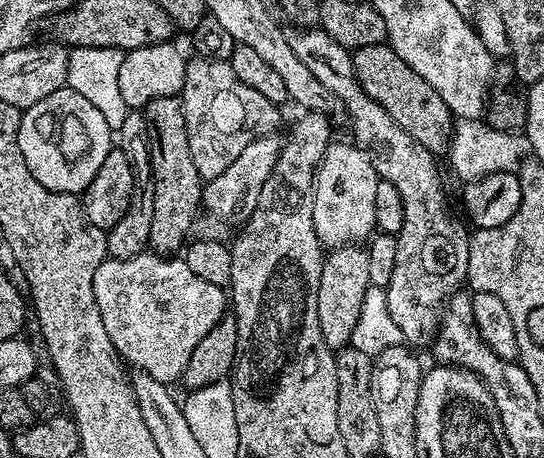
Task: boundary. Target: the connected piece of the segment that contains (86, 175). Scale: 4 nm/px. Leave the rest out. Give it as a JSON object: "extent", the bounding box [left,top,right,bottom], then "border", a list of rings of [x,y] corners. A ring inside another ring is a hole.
{"extent":[17,87,114,194],"border":[[[68,87],[55,91],[55,95],[47,95],[47,99],[39,99],[35,107],[22,112],[17,140],[19,151],[31,175],[35,175],[35,179],[39,179],[43,187],[56,193],[84,194],[91,179],[95,179],[95,171],[99,171],[103,159],[107,159],[109,150],[114,148],[114,145],[114,134],[107,127],[102,113],[88,99],[83,99],[83,95]]]}

